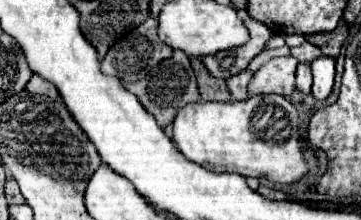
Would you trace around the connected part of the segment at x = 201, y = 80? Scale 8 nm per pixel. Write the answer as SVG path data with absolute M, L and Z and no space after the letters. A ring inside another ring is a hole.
M190 58L196 80L198 80L198 90L200 90L200 98L204 102L230 102L230 92L226 88L226 80L218 80L214 76L210 76L200 58Z

